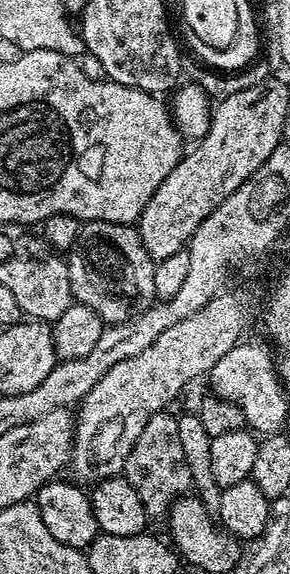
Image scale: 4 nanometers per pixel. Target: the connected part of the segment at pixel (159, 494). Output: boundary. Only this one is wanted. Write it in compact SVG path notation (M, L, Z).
M163 411L152 415L144 431L140 431L140 439L132 447L126 460L124 475L132 487L136 487L136 495L140 495L140 503L144 503L147 518L165 518L170 506L180 497L185 497L194 489L192 473L188 471L188 463L184 459L184 451L180 448L180 435L176 432L178 417Z

